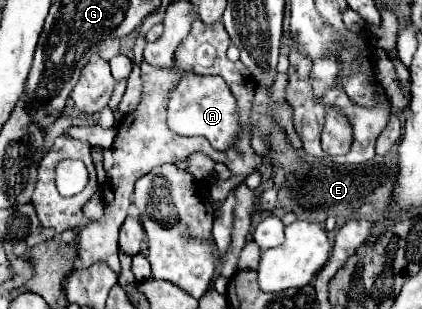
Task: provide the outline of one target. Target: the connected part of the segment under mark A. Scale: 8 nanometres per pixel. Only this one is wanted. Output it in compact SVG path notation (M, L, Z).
M183 73L169 91L169 103L167 103L167 127L175 131L177 135L201 135L209 139L211 145L217 149L227 149L233 145L241 125L237 121L237 105L235 97L231 95L227 83L221 77L215 75L195 75L195 73Z

